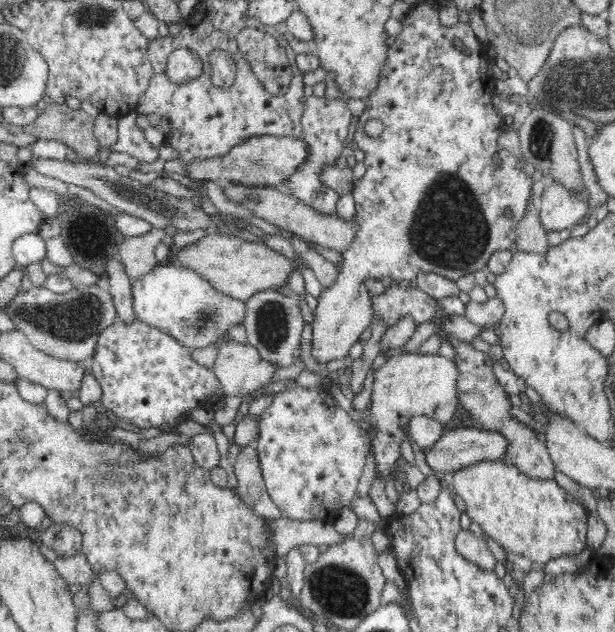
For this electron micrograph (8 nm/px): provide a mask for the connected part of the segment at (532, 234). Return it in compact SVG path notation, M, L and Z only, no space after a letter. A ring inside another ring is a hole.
M528 203L525 215L517 224L515 243L520 251L545 253L549 248L547 232L538 212L539 209Z

